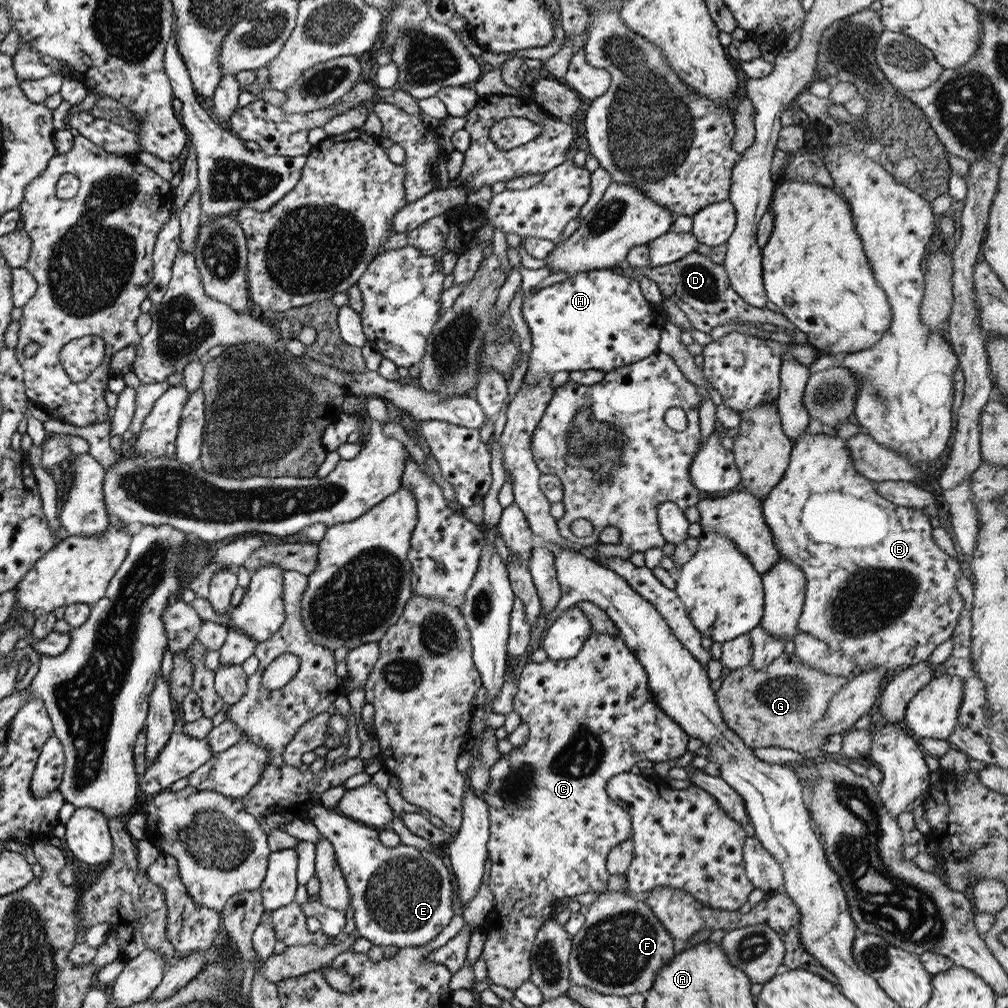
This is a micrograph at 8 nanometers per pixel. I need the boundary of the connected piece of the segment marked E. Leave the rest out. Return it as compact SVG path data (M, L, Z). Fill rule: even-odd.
M323 804L311 808L308 816L320 835L335 849L339 867L351 894L355 928L359 930L360 937L367 938L382 948L397 946L401 949L429 943L450 922L456 903L454 882L441 857L403 844L395 848L386 848L381 844L379 832L375 827L366 826L340 812L325 808Z

